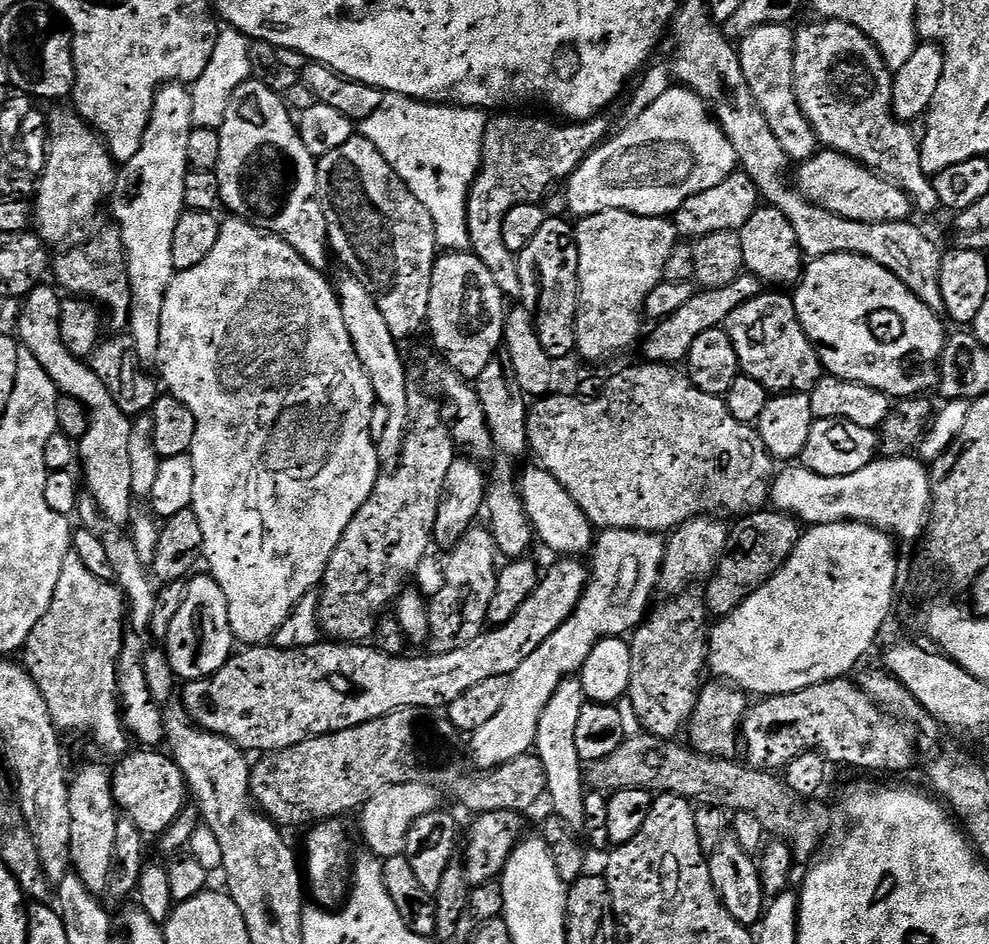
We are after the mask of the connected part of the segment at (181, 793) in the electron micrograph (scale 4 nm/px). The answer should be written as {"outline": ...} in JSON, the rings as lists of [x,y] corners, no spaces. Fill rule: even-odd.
{"outline":[[[156,748],[140,749],[142,750],[131,751],[119,759],[121,761],[118,766],[112,770],[112,793],[115,795],[116,805],[134,821],[135,826],[143,835],[155,834],[155,836],[160,836],[173,825],[175,819],[184,811],[188,802],[186,801],[188,781],[171,755],[164,752],[162,754]]]}

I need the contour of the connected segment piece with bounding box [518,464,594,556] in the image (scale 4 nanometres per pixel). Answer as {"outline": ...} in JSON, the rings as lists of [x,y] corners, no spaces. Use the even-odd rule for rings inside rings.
{"outline":[[[534,464],[521,473],[518,480],[519,493],[524,504],[524,510],[537,539],[557,554],[566,556],[574,550],[584,552],[589,544],[582,538],[593,539],[594,530],[585,512],[574,502],[572,496],[547,468]],[[580,532],[582,534],[573,534]]]}

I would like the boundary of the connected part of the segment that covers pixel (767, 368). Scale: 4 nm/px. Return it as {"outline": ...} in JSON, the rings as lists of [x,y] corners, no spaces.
{"outline":[[[757,294],[755,297],[741,303],[726,318],[724,329],[731,338],[731,344],[738,356],[741,373],[758,382],[769,393],[810,393],[825,375],[825,368],[816,352],[816,347],[804,332],[800,319],[797,318],[795,301],[784,294]]]}

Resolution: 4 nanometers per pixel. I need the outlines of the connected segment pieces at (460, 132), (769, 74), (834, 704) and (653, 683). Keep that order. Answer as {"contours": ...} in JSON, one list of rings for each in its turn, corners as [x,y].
{"contours":[[[[388,94],[378,110],[374,110],[362,124],[362,135],[385,156],[390,166],[396,168],[398,175],[408,184],[409,190],[422,198],[422,204],[433,218],[436,243],[444,250],[459,251],[469,247],[468,192],[480,169],[485,121],[485,113],[479,108],[449,106],[444,102],[417,100],[415,96]]],[[[762,24],[747,31],[738,42],[738,56],[742,64],[742,72],[748,84],[749,92],[754,96],[760,110],[765,114],[766,122],[775,136],[777,145],[788,154],[792,154],[796,162],[803,162],[815,155],[818,141],[804,112],[797,102],[793,86],[793,50],[795,48],[795,31],[788,24]]],[[[848,678],[827,680],[806,690],[757,699],[756,705],[753,703],[747,709],[742,725],[742,744],[748,747],[747,759],[761,770],[784,770],[796,756],[815,750],[823,753],[832,764],[849,764],[852,768],[869,768],[872,772],[906,771],[916,760],[916,748],[908,737],[909,729],[850,681]]],[[[693,576],[684,584],[674,596],[662,603],[646,616],[645,620],[637,626],[631,635],[629,644],[631,646],[630,686],[627,697],[630,698],[632,710],[643,731],[649,735],[656,736],[661,740],[671,741],[675,739],[681,730],[687,727],[691,721],[696,708],[696,699],[702,687],[700,674],[705,671],[708,659],[708,639],[706,628],[706,616],[710,611],[706,606],[707,577]]]]}

